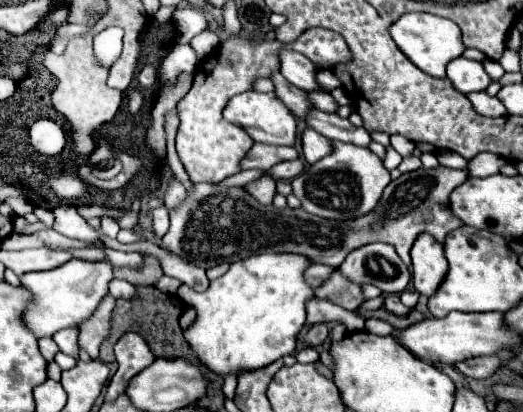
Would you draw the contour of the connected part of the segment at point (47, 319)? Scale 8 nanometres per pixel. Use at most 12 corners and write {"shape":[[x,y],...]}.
{"shape":[[70,259],[20,277],[36,337],[80,327],[114,279],[110,261]]}

